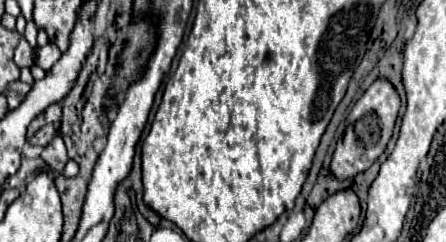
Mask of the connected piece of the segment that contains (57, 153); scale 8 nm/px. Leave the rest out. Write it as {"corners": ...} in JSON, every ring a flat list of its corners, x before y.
{"corners":[[55,135,53,141,49,145,43,147,41,151,41,159,55,171,63,171,65,163,67,163,67,149,65,149,65,143,63,143,63,137,61,135]]}

